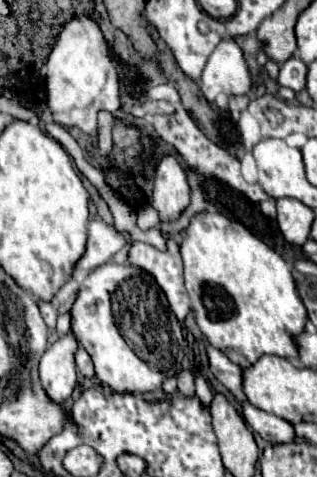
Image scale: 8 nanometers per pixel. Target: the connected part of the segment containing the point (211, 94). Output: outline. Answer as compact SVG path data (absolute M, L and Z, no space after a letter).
M219 42L217 48L213 50L213 54L209 56L205 68L203 68L203 76L199 80L199 86L201 86L201 92L205 94L205 98L215 104L215 98L217 94L223 90L225 94L247 94L253 86L253 80L251 80L251 74L249 74L249 68L245 64L245 58L243 58L243 52L241 48L235 44L235 42Z

